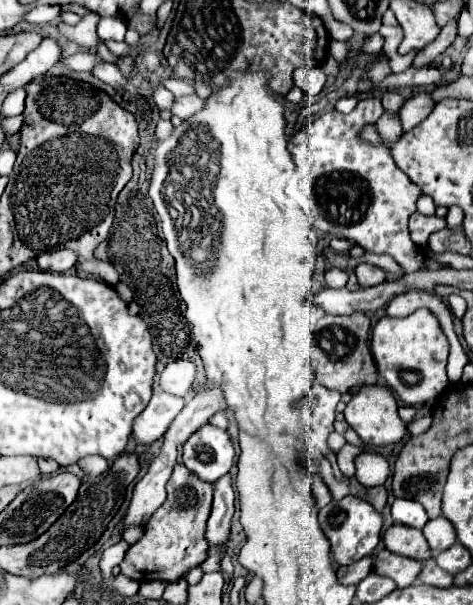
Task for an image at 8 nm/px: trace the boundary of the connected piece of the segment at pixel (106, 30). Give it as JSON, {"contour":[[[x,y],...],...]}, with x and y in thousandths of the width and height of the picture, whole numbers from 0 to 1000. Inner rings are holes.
{"contour":[[[226,28],[226,31],[209,35],[209,64],[260,68],[260,61],[264,61],[264,35],[260,31],[243,31],[243,28],[230,31]]]}

